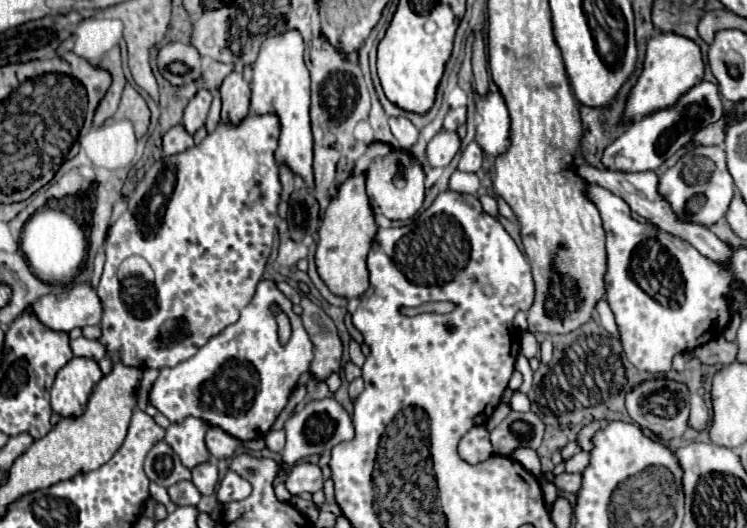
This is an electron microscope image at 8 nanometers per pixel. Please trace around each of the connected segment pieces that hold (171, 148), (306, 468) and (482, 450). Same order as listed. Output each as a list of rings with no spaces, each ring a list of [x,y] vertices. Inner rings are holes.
[[[174,126],[164,136],[164,156],[186,152],[190,146],[194,146],[194,142],[192,142],[192,136],[184,132],[184,126]]]
[[[302,462],[302,464],[296,464],[286,480],[286,488],[292,496],[296,494],[302,494],[302,492],[316,492],[320,490],[324,484],[322,480],[322,472],[316,464],[310,464],[310,462]]]
[[[486,424],[470,428],[458,444],[460,458],[468,464],[480,464],[480,462],[488,460],[492,456],[492,444],[490,444],[488,436],[490,436],[490,432],[488,432]]]

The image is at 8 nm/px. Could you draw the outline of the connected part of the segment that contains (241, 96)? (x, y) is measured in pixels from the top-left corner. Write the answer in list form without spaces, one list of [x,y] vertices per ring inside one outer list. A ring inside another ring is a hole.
[[[234,70],[230,76],[224,78],[220,86],[220,96],[222,96],[220,120],[224,124],[238,126],[248,116],[250,110],[250,86],[238,70]]]

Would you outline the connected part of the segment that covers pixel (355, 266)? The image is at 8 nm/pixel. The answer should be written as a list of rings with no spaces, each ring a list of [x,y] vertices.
[[[364,174],[350,176],[328,206],[324,214],[324,222],[318,230],[318,248],[316,248],[316,268],[324,284],[332,294],[342,298],[358,298],[368,288],[368,272],[366,272],[366,254],[372,244],[372,236],[376,234],[374,214],[370,210],[370,202],[366,200]]]

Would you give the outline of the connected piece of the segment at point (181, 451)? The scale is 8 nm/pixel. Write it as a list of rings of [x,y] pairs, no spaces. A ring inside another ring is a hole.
[[[188,418],[182,424],[170,424],[164,442],[178,454],[180,462],[192,470],[198,464],[210,462],[210,452],[204,444],[208,424],[196,418]]]

